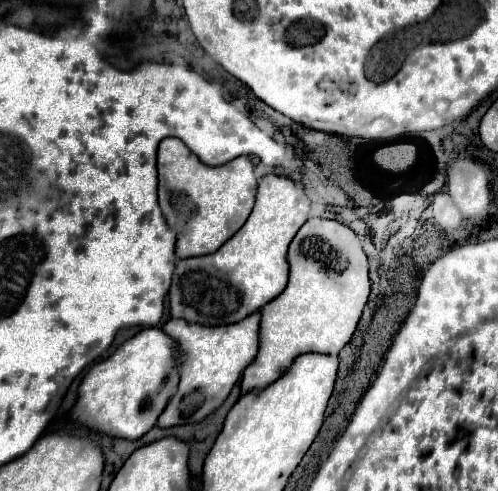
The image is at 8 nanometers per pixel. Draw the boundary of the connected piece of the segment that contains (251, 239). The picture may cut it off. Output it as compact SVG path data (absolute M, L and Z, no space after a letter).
M266 174L246 224L218 252L178 260L170 288L172 316L204 326L234 324L274 300L288 284L288 244L308 220L308 212L310 200L302 184Z

